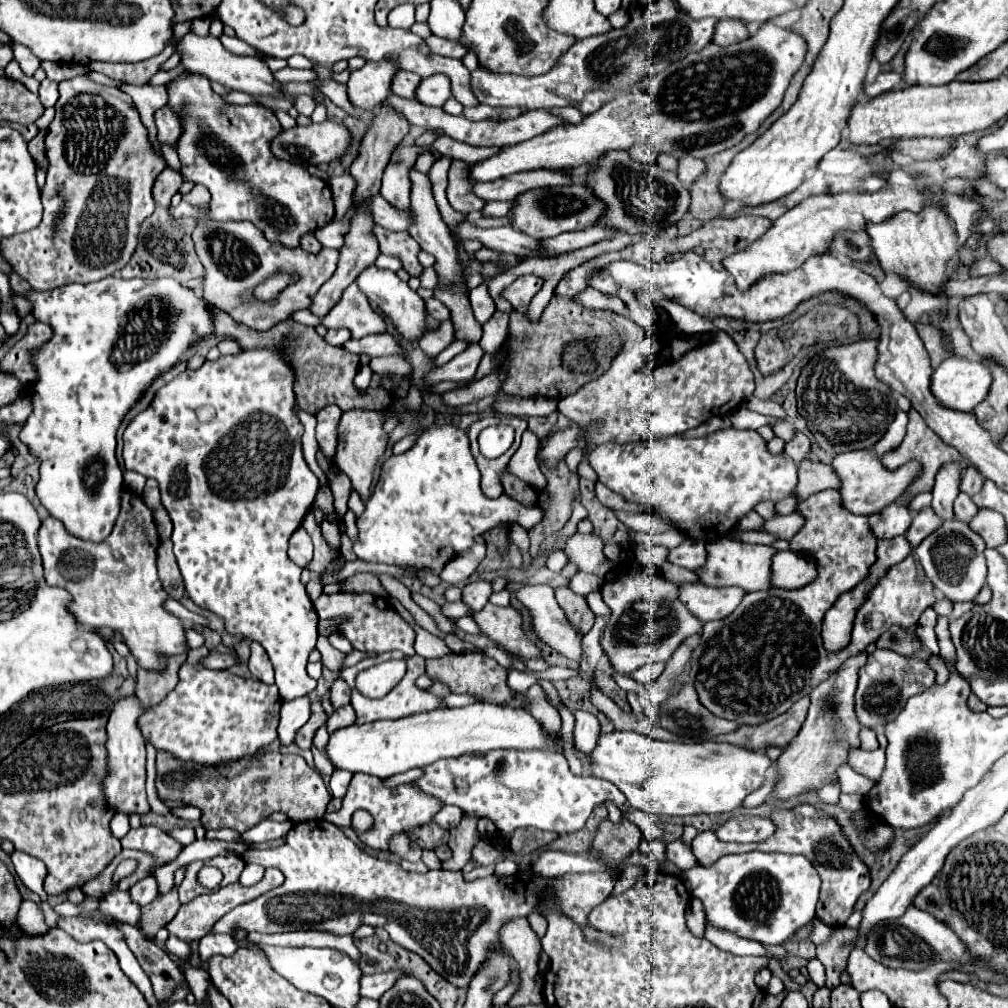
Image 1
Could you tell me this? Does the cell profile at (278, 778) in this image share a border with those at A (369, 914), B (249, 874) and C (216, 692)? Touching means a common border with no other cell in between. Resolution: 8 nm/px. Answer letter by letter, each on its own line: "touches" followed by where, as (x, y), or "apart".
A: touches (310, 819)
B: apart
C: touches (206, 766)

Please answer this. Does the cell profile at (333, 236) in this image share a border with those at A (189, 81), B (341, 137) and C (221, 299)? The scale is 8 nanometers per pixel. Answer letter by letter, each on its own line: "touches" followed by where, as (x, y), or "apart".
A: touches (324, 225)
B: apart
C: touches (330, 247)

